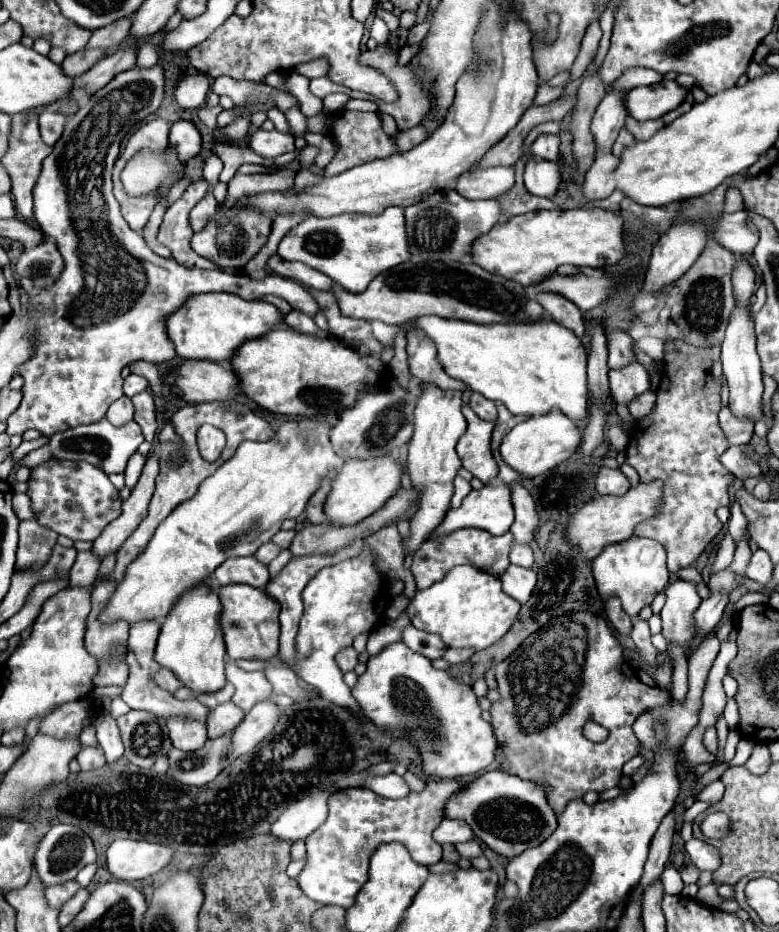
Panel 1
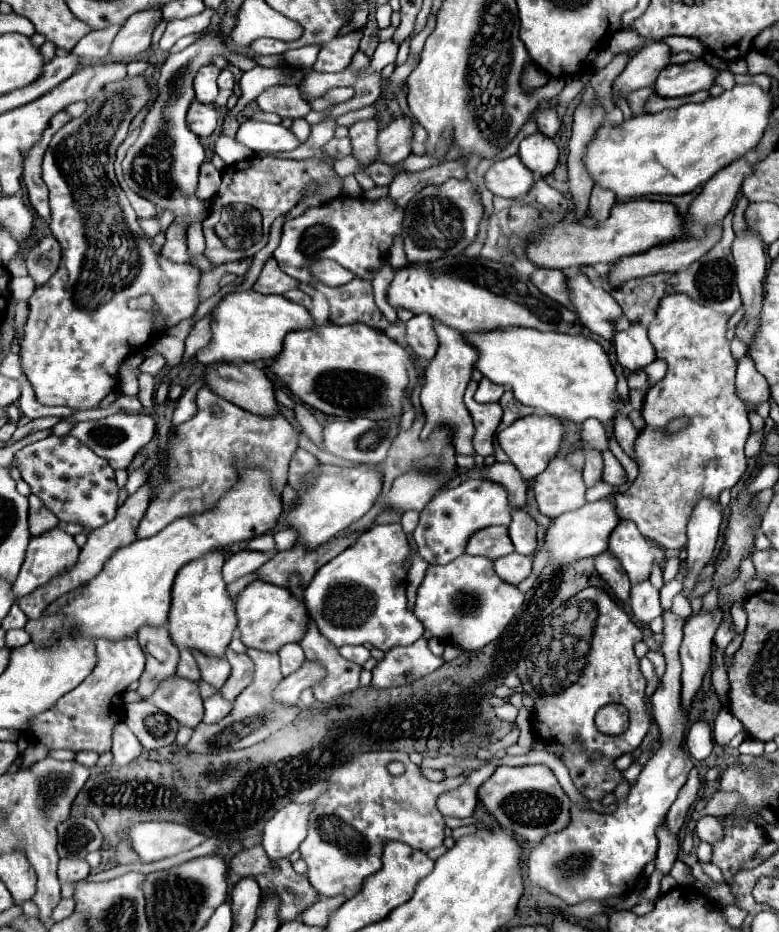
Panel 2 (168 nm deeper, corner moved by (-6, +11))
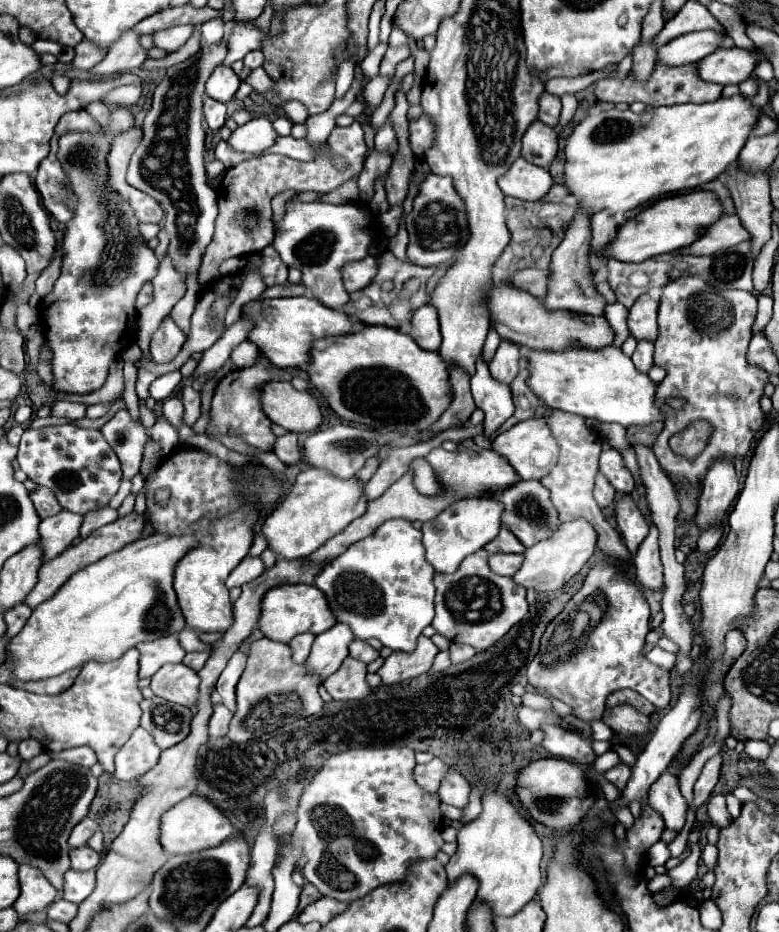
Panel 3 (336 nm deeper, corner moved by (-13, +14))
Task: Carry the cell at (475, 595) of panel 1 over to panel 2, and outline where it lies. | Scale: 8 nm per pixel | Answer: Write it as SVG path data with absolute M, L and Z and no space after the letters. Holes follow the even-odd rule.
M462 554L446 566L428 566L426 576L418 588L414 614L436 638L450 642L450 644L458 644L464 650L480 650L502 634L502 630L508 626L508 622L520 610L522 602L524 602L522 590L514 584L504 582L500 576L496 576L496 570L492 568L490 558Z

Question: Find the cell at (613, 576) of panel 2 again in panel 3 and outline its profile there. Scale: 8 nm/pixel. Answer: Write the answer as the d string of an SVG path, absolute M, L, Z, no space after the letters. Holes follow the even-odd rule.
M553 409L553 413L545 421L547 421L551 433L557 437L559 461L551 469L551 473L541 479L541 483L543 483L543 487L549 489L551 501L557 507L561 521L583 517L597 531L597 545L601 547L603 553L609 553L611 557L617 557L617 559L629 559L629 551L623 545L617 529L613 529L605 521L599 505L593 499L595 473L599 473L599 455L601 455L601 435L599 435L599 431L587 427L585 417L575 417L571 413L559 413L557 409Z

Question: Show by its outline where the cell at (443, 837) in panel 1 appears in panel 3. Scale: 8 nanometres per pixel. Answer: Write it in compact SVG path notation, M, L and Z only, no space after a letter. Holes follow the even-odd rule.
M453 767L445 773L443 781L441 781L441 789L439 789L439 797L443 803L453 805L453 807L465 807L469 801L469 791L471 785L467 783L467 779L455 771Z

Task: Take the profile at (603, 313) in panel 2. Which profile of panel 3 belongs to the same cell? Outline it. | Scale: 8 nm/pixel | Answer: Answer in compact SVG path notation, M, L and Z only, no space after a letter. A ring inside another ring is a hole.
M577 213L573 223L569 225L565 239L561 241L561 245L555 249L553 259L551 259L551 267L549 267L549 289L547 295L543 297L543 305L545 309L557 311L571 311L571 313L587 313L587 315L603 315L605 309L605 299L603 295L595 289L595 281L587 263L587 247L591 241L591 217L587 217L585 213Z

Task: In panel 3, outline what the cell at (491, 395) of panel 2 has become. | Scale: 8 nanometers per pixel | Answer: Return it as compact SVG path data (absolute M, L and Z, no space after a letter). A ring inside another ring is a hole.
M501 341L495 357L489 363L489 371L497 381L509 385L519 371L519 363L521 363L519 345L515 345L513 341Z

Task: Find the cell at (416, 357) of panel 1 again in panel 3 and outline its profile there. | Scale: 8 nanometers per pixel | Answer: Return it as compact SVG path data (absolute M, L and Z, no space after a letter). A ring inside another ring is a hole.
M421 305L413 311L411 319L411 337L415 343L427 351L437 351L441 345L441 333L439 333L439 315L435 313L433 305Z

